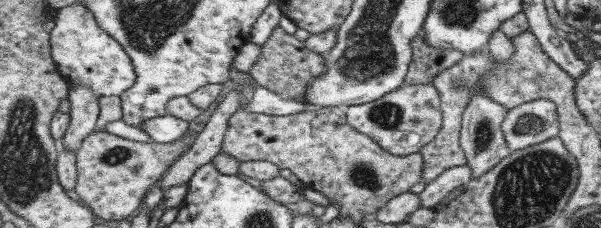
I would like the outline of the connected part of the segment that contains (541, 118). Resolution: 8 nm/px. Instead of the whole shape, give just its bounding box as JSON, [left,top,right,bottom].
[500,98,557,151]

